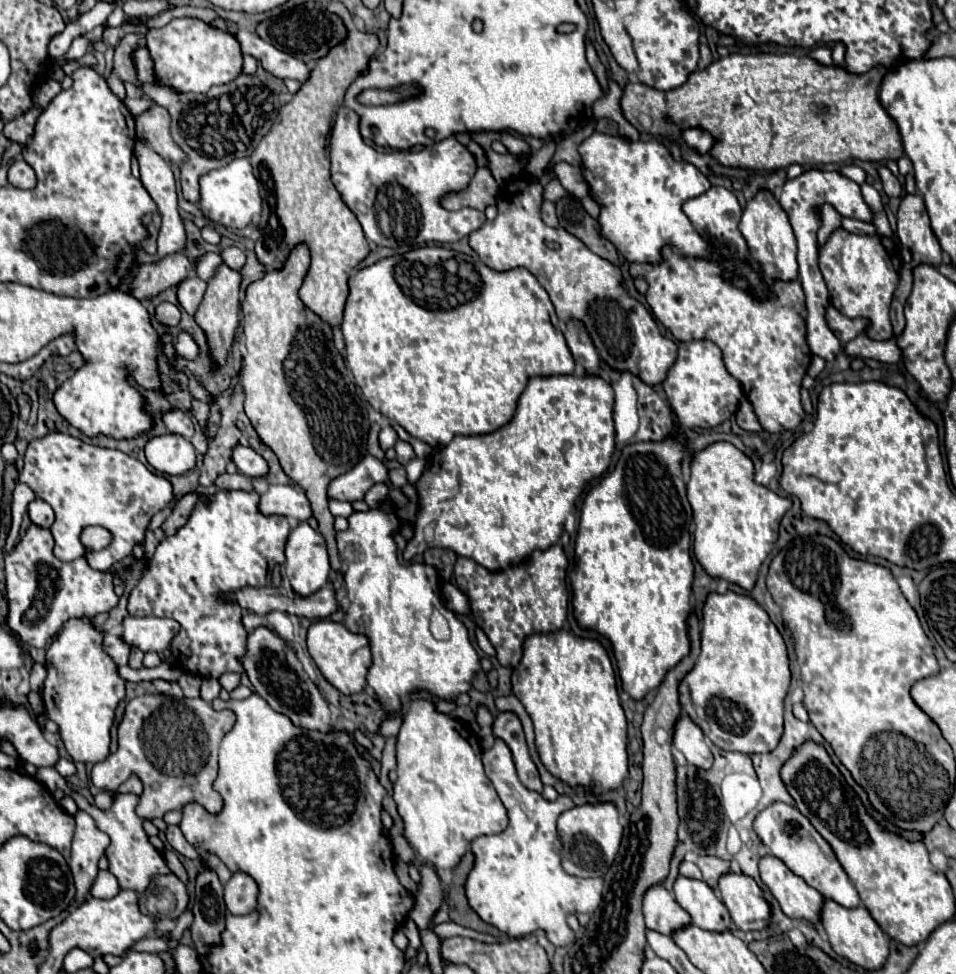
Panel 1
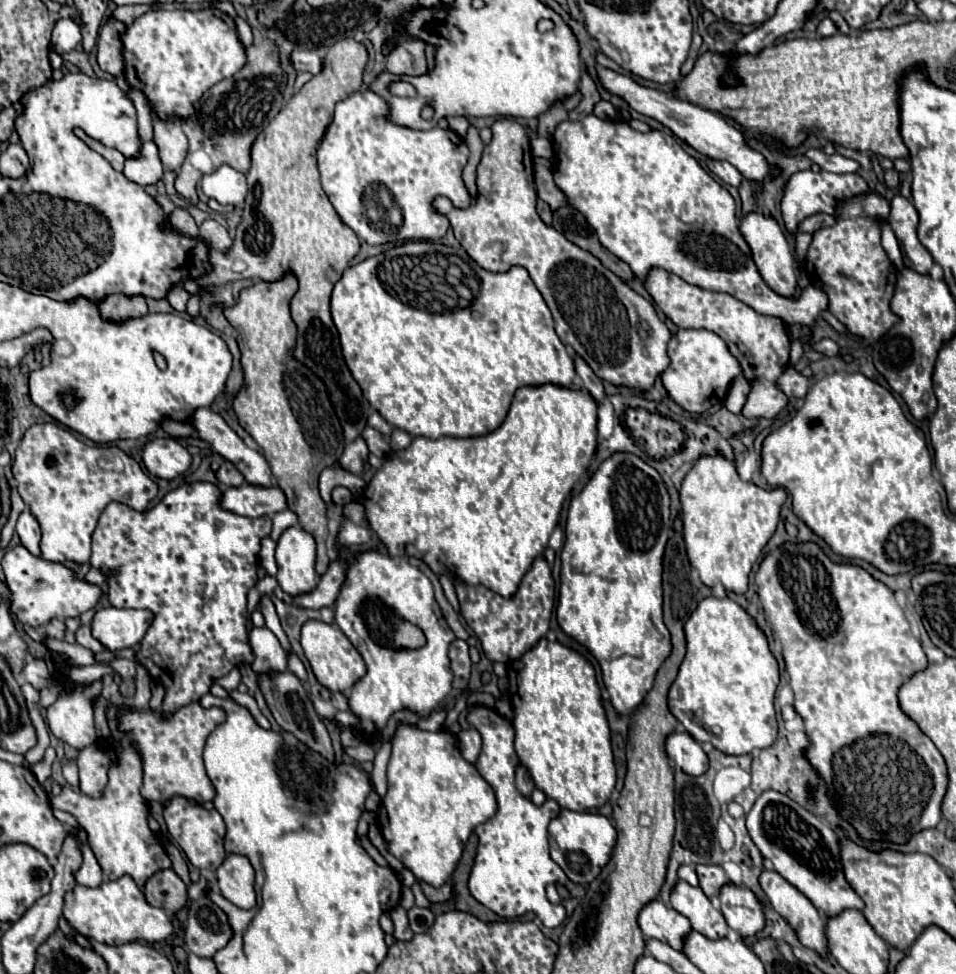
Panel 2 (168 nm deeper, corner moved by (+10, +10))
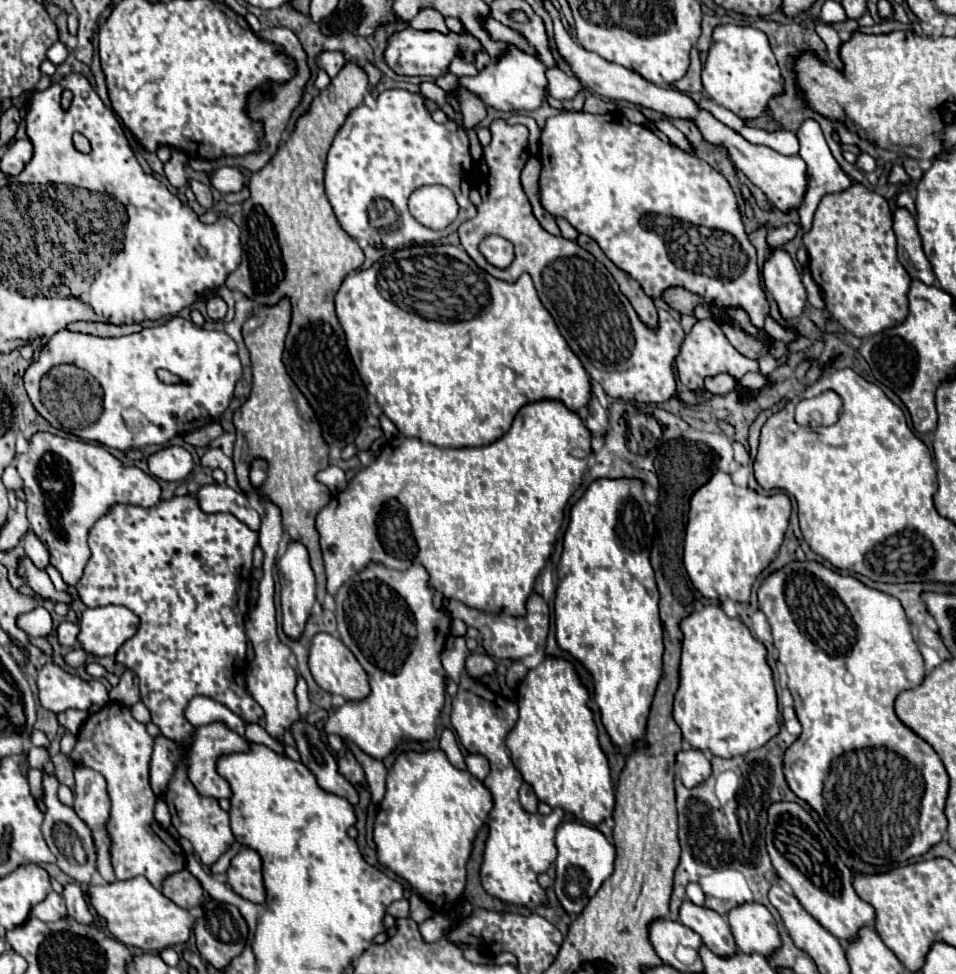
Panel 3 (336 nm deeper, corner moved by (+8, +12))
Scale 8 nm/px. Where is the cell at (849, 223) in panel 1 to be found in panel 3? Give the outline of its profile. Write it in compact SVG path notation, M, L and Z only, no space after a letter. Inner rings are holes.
M787 223L783 227L777 227L773 233L767 235L767 245L771 249L783 247L787 241L791 241L797 235L797 231L799 231L799 225L795 225L795 223Z

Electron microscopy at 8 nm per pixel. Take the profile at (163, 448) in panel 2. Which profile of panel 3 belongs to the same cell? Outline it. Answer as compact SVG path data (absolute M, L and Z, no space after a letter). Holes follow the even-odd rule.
M169 445L149 457L149 471L163 481L181 481L193 469L191 453L185 447Z

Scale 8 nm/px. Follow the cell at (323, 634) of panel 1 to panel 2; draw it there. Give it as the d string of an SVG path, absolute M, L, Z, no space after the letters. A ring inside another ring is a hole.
M307 621L301 631L301 645L305 651L305 657L317 677L317 681L327 687L329 691L339 691L345 693L349 691L363 675L365 675L365 663L357 649L349 643L349 639L339 631L333 629L331 625L323 621Z

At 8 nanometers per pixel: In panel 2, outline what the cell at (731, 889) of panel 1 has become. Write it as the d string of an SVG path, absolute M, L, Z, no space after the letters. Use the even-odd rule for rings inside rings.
M725 885L719 899L727 925L741 937L753 937L765 927L761 903L751 889Z

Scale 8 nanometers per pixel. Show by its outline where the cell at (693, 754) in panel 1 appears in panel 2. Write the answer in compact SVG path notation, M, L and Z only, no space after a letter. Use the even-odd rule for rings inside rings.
M671 733L667 737L667 755L675 761L677 767L681 767L687 775L699 777L707 771L709 759L705 751L701 749L701 743L697 743L689 733Z

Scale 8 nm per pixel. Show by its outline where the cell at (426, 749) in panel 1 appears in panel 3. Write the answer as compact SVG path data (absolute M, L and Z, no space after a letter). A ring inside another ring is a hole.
M441 749L435 751L407 751L401 753L389 775L387 775L387 793L379 805L373 841L377 845L379 861L401 875L411 887L431 905L439 905L437 911L447 909L451 903L455 903L465 887L465 865L471 855L471 845L477 835L477 829L485 823L489 811L493 809L493 797L489 789L473 777L469 771L461 771L453 767L447 759L447 755Z

